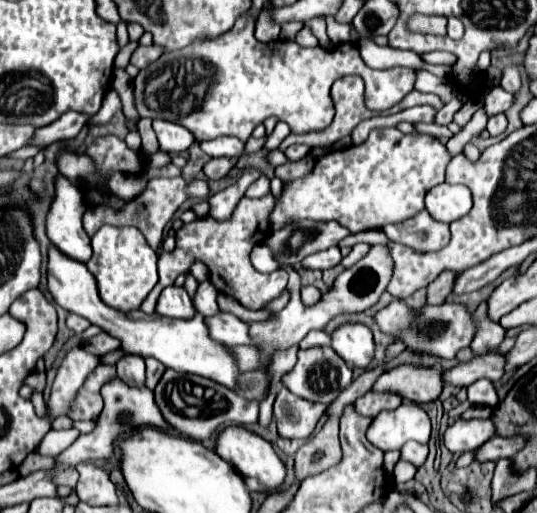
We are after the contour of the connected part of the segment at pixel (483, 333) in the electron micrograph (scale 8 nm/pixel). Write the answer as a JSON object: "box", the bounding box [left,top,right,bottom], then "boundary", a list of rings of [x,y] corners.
{"box":[471,301,505,352],"boundary":[[[482,301],[477,310],[475,310],[475,318],[477,318],[477,334],[471,342],[473,352],[487,352],[491,346],[499,346],[505,338],[505,328],[497,322],[491,322],[487,318],[487,301]]]}

